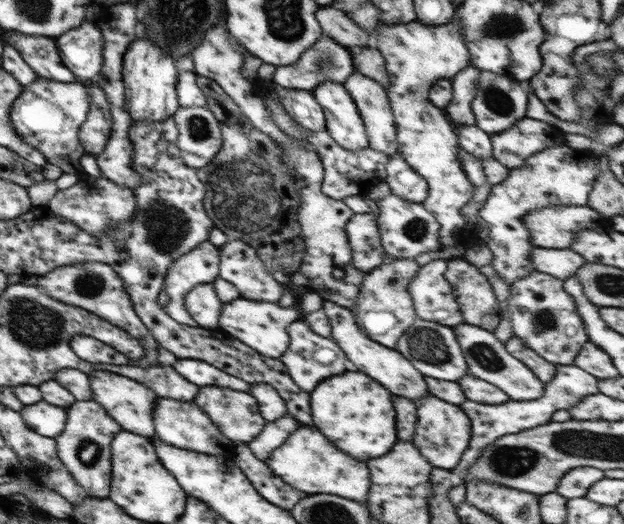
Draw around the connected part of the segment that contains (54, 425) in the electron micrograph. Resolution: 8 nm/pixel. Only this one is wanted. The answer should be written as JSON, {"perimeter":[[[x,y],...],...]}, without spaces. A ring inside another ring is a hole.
{"perimeter":[[[44,400],[36,404],[24,405],[19,413],[28,429],[47,438],[60,436],[66,428],[67,409],[48,404]]]}

